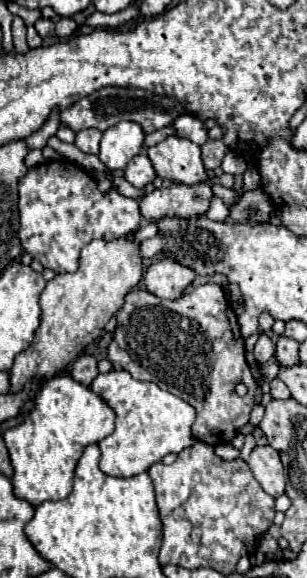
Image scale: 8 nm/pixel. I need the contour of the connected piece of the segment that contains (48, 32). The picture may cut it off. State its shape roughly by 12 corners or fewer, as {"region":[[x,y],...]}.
{"region":[[38,18],[34,24],[40,38],[54,36],[54,22]]}

